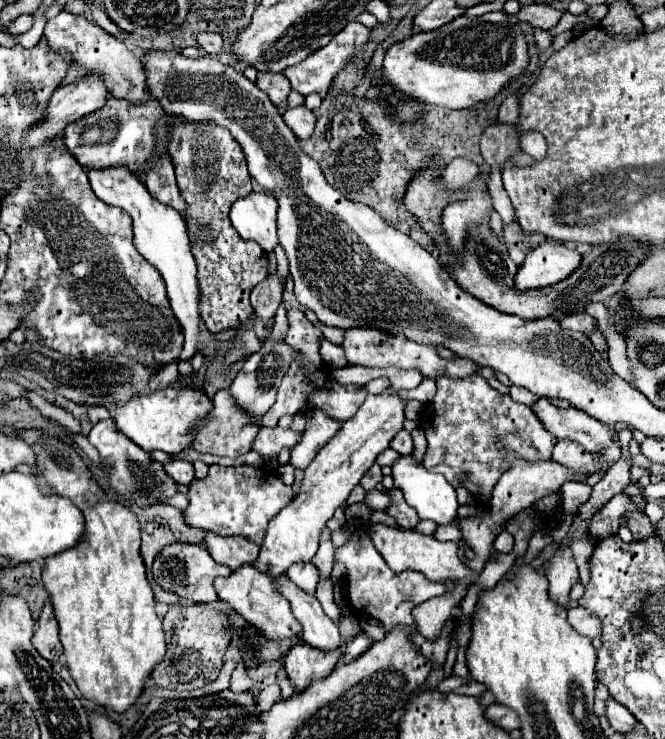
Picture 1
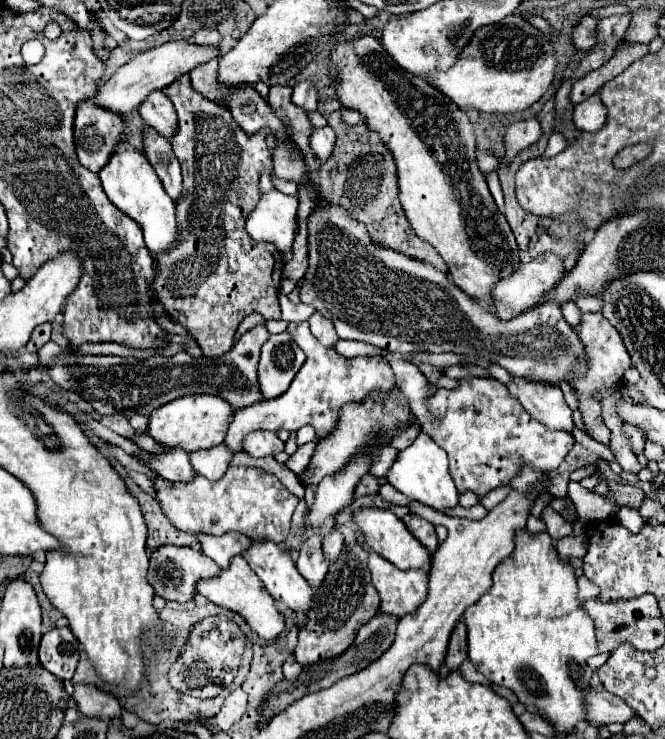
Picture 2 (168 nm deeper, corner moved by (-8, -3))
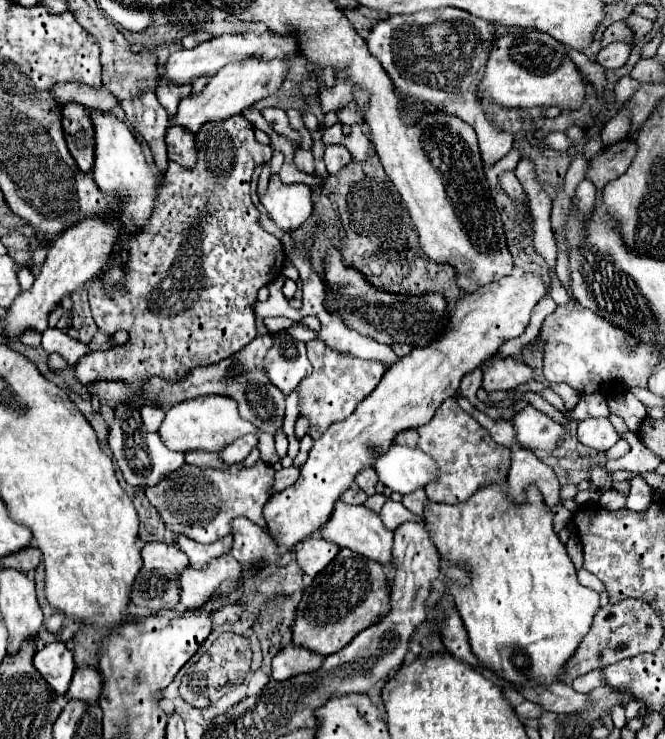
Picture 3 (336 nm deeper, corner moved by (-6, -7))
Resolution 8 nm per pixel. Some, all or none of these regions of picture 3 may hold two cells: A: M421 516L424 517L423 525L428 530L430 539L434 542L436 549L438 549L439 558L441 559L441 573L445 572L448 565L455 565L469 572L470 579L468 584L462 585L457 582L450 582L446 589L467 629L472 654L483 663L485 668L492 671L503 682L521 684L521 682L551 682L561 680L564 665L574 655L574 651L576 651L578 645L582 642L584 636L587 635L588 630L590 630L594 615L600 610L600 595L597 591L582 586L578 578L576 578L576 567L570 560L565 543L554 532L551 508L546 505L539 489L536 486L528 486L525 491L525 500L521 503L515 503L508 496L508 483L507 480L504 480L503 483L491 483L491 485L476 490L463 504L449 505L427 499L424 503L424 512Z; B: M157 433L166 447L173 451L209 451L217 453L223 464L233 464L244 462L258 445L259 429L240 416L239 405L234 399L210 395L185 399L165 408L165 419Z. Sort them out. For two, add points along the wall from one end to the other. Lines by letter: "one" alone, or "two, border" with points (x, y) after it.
A: one
B: two, border (256, 436), (253, 433), (244, 434), (234, 438), (216, 452)

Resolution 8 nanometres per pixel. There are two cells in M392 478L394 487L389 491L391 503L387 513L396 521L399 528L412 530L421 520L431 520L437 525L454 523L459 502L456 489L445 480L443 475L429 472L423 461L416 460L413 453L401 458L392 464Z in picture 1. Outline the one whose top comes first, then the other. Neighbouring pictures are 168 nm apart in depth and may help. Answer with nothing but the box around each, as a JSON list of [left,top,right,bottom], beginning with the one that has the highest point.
[[391,453,459,525],[387,489,421,530]]

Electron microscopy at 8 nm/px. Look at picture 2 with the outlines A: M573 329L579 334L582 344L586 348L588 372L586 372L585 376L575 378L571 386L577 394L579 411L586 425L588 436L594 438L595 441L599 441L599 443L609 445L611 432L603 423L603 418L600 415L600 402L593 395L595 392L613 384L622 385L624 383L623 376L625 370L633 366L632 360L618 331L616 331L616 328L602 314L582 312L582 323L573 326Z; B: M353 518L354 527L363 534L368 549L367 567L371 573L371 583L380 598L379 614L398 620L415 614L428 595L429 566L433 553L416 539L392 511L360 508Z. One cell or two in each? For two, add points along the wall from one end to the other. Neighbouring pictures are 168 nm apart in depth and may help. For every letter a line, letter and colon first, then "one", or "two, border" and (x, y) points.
A: one
B: two, border (368, 549), (377, 552), (402, 570), (411, 568), (426, 568), (428, 570)

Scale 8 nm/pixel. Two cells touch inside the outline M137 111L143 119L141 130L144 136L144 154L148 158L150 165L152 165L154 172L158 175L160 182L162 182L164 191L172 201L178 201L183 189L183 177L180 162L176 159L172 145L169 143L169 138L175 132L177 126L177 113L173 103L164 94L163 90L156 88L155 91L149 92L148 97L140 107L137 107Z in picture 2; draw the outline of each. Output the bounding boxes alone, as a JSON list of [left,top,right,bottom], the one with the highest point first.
[[137,88,177,139],[141,124,183,202]]

